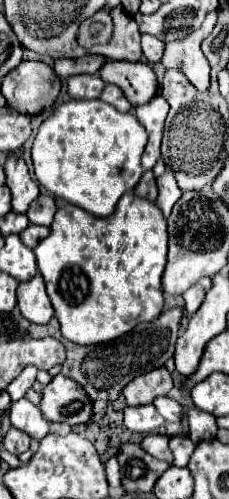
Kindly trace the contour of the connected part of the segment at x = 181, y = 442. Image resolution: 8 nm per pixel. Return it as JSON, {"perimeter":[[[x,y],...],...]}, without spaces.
{"perimeter":[[[177,435],[177,437],[171,437],[169,441],[169,447],[171,447],[171,453],[175,457],[173,465],[177,467],[185,467],[193,449],[195,449],[195,443],[189,439],[189,437],[183,437],[183,435]]]}

